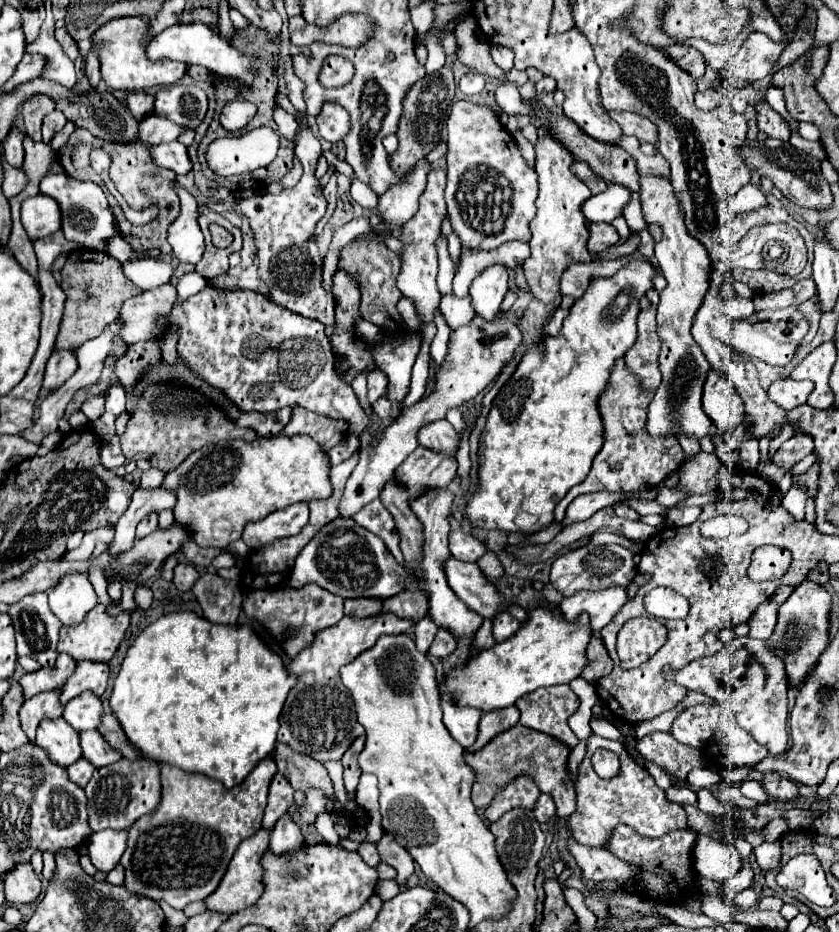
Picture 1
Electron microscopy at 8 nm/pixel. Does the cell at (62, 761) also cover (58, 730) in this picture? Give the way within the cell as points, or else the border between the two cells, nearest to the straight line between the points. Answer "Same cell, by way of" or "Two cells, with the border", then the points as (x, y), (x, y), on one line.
Same cell, by way of (65, 750)

